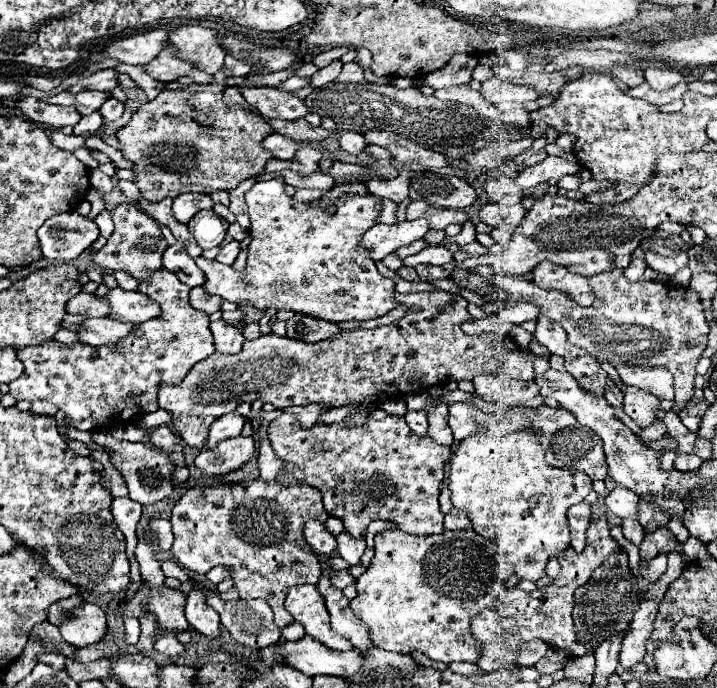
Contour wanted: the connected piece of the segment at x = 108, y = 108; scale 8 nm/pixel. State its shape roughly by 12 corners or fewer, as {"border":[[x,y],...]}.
{"border":[[110,99],[100,107],[106,121],[116,121],[124,113],[118,99]]}

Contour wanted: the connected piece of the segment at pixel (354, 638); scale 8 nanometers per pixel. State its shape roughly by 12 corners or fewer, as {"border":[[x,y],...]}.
{"border":[[320,577],[332,629],[368,653],[376,645],[368,625],[350,609],[344,593]]}

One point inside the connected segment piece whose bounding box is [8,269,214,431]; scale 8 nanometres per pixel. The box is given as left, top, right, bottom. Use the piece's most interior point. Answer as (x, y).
(97, 387)

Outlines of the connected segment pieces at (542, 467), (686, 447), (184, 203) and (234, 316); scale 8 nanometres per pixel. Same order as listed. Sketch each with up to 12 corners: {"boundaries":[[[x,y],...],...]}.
{"boundaries":[[[486,433],[450,461],[454,507],[520,579],[570,545],[584,471],[540,435]],[[656,411],[682,453],[692,453],[696,433],[686,429],[676,411]],[[200,193],[174,199],[172,215],[188,223],[200,209],[212,209],[212,199]],[[240,310],[224,311],[222,319],[240,331],[245,323]]]}

